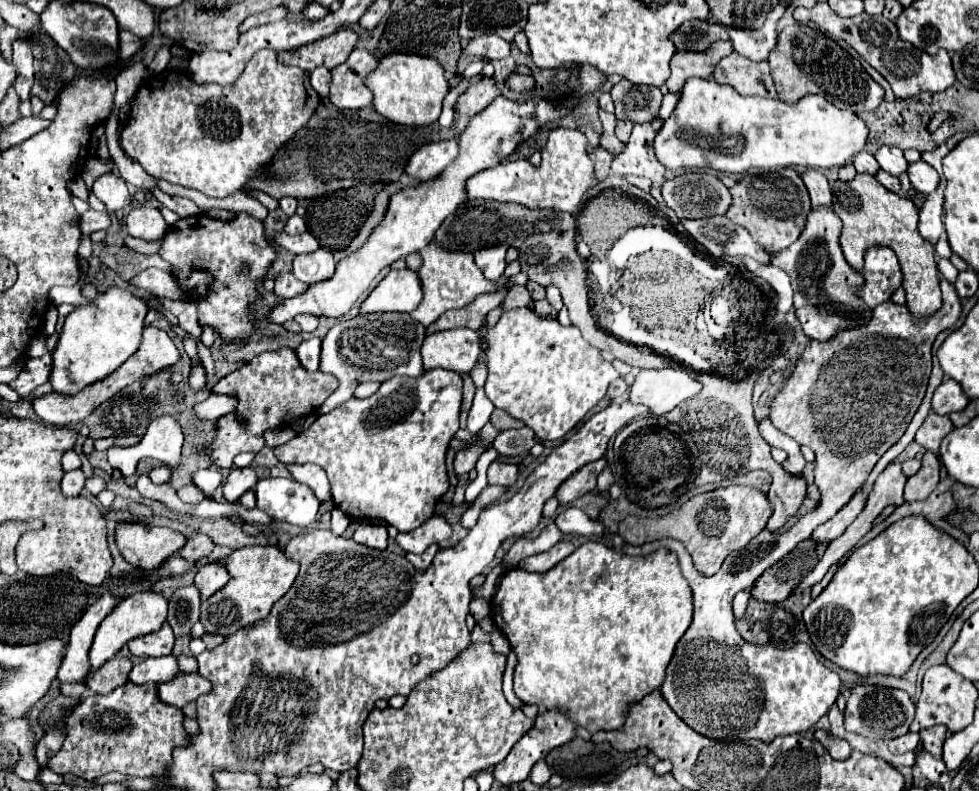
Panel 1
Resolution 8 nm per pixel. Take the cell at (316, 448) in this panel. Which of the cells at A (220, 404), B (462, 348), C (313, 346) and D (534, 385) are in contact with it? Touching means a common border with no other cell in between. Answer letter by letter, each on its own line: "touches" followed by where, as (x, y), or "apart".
A: apart
B: touches (444, 368)
C: apart
D: apart

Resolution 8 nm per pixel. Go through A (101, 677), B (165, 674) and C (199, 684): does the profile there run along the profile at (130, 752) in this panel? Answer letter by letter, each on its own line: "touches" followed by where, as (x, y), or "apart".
A: touches (109, 691)
B: touches (141, 684)
C: touches (163, 701)

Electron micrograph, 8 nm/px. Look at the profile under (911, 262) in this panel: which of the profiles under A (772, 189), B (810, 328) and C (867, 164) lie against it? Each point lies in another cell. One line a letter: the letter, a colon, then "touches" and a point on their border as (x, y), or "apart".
A: apart
B: touches (840, 244)
C: touches (867, 173)

